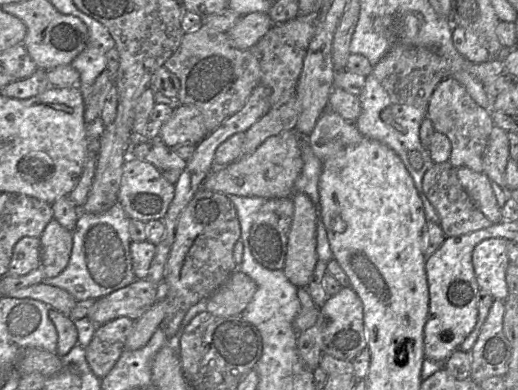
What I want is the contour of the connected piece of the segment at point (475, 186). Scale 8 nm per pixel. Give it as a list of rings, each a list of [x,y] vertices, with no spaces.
[[[467,167],[456,168],[456,173],[462,187],[485,217],[492,223],[501,221],[501,211],[488,176],[484,172],[478,173]]]

